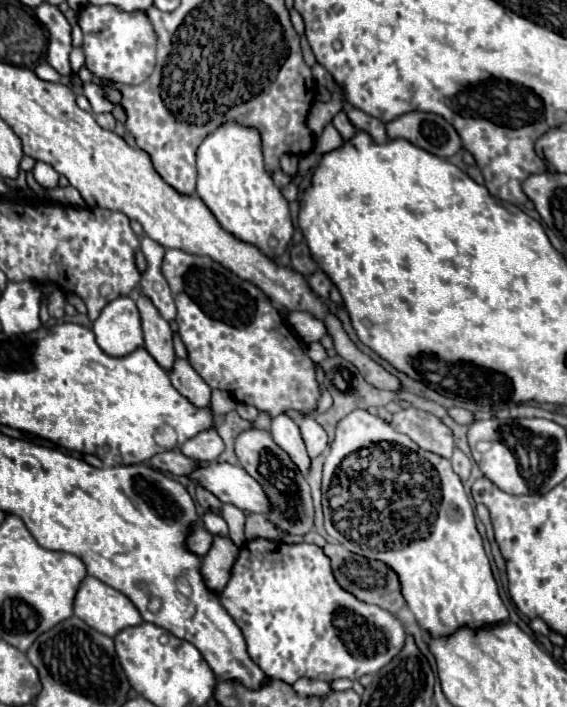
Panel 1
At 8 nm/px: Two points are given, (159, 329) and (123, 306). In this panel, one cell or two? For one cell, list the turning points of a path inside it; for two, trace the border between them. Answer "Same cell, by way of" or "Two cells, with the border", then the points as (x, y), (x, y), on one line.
Two cells, with the border (135, 296), (137, 308), (140, 312), (141, 326), (144, 336), (144, 347)

